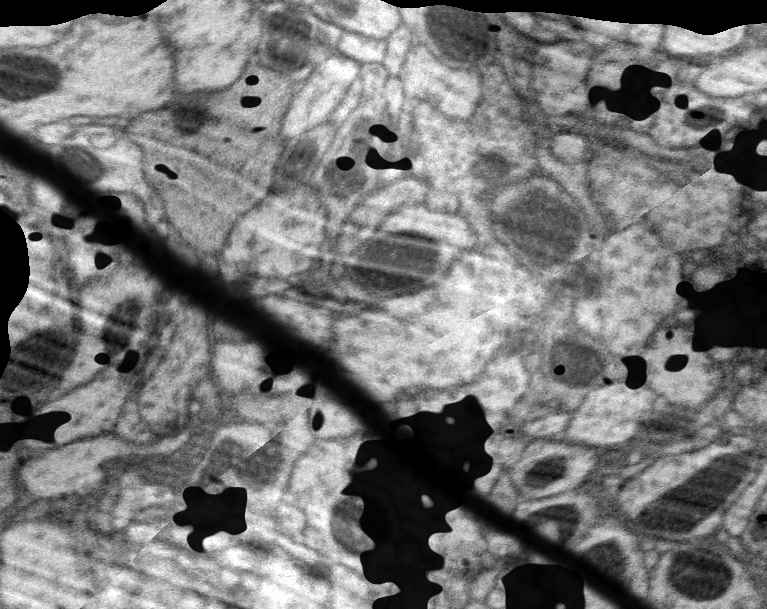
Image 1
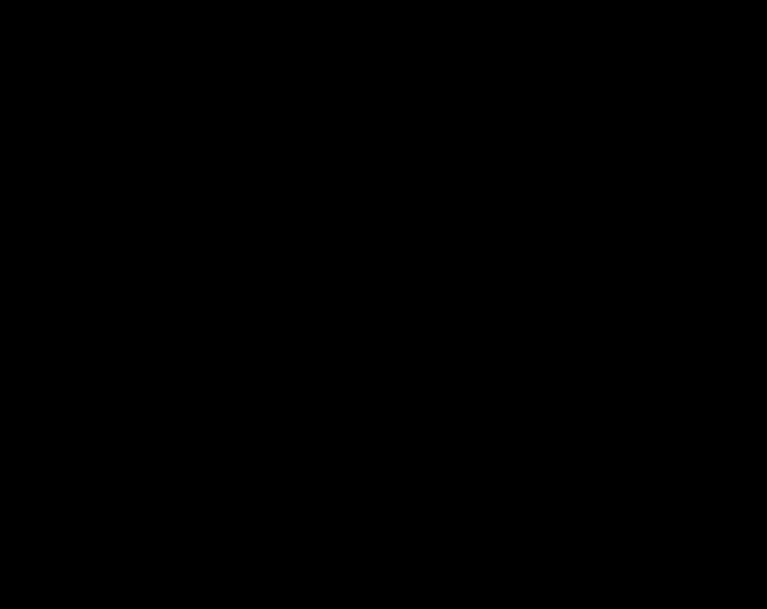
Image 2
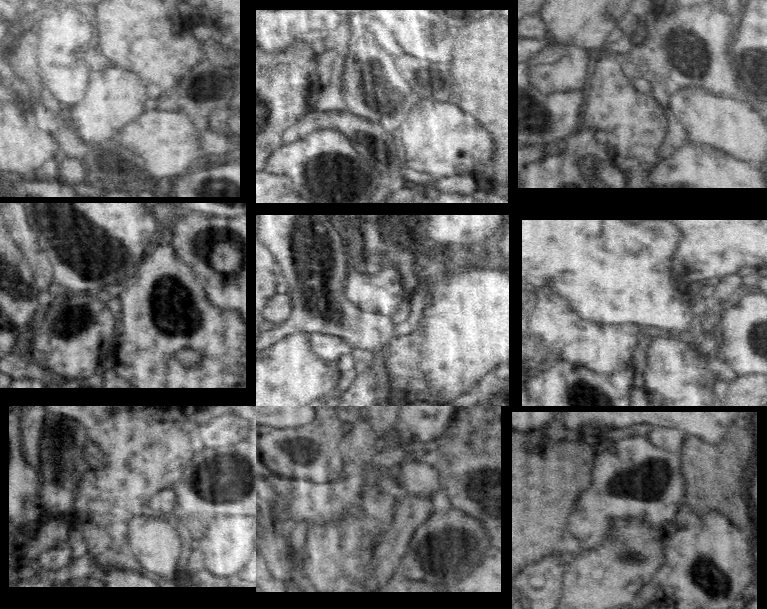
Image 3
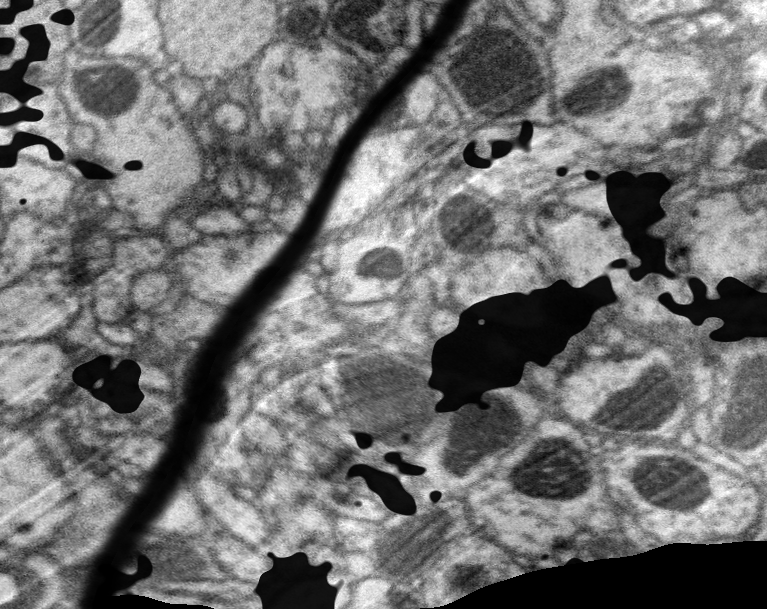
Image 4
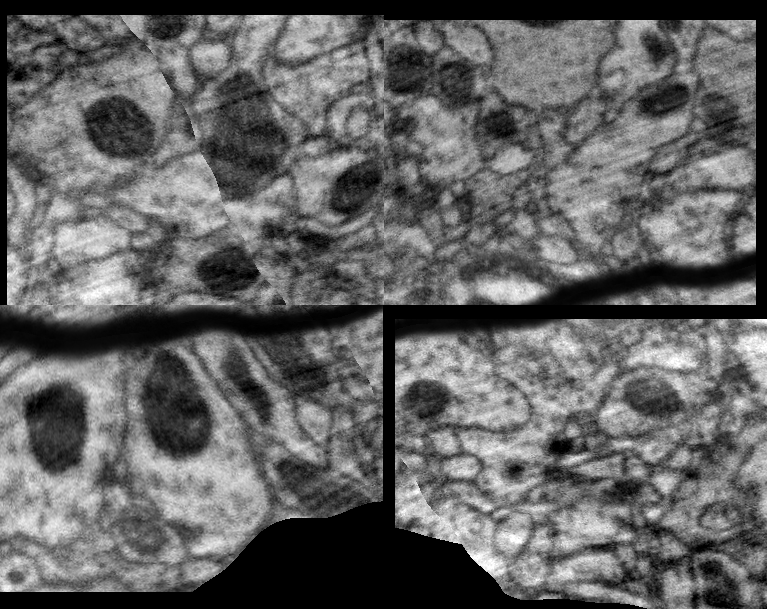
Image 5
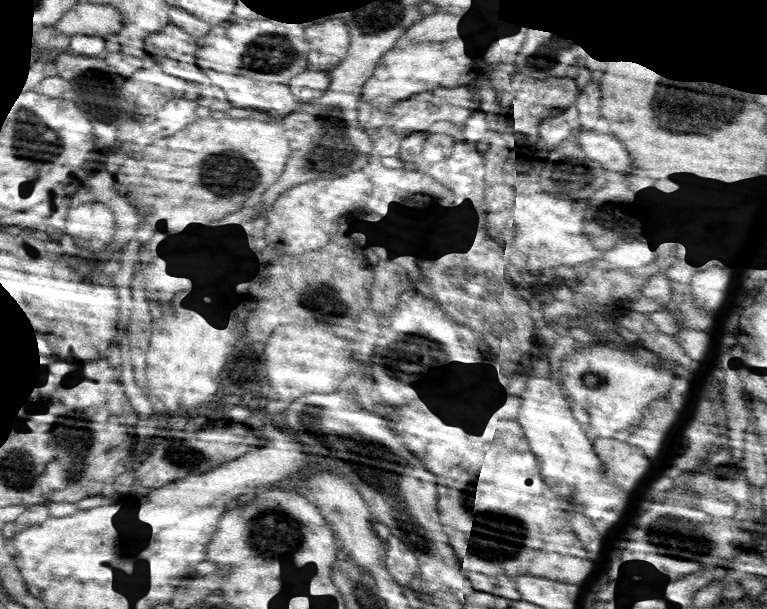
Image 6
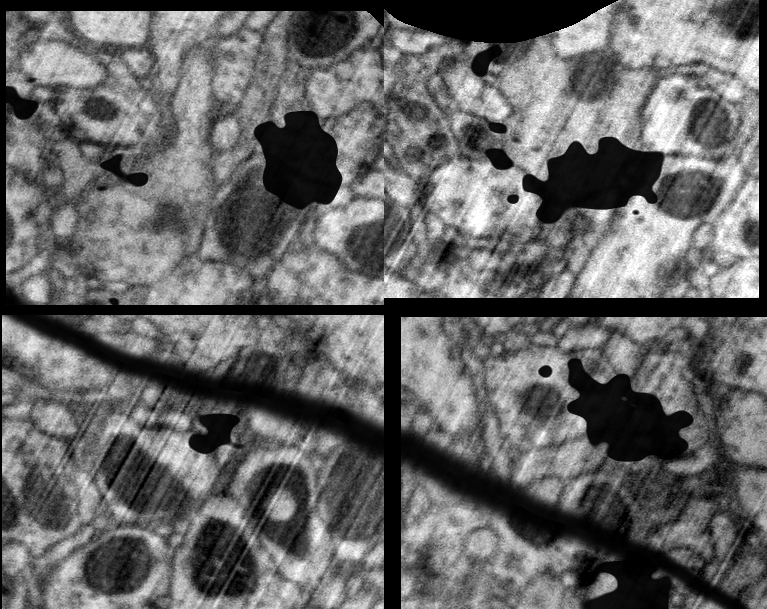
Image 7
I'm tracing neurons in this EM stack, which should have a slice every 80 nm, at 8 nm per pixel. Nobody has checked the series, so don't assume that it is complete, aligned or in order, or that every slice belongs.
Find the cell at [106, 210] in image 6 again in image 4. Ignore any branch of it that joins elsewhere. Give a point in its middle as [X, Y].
[727, 147]

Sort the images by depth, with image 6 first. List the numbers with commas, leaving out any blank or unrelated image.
6, 5, 4, 7, 1, 3

